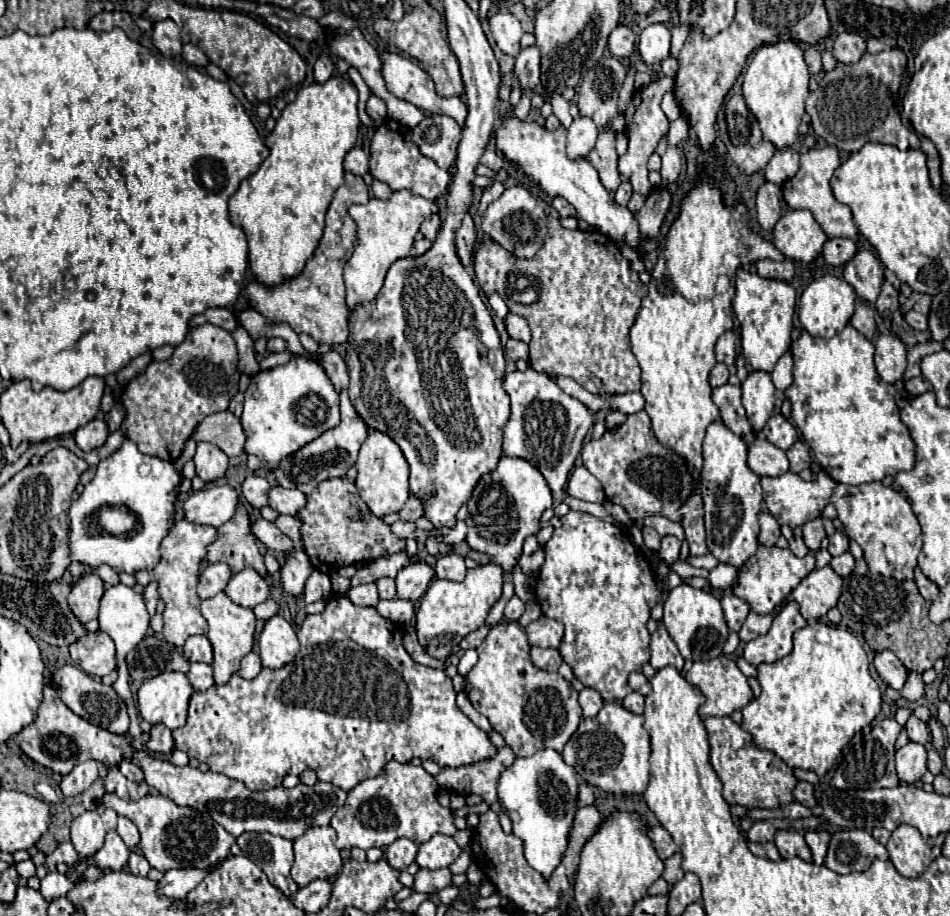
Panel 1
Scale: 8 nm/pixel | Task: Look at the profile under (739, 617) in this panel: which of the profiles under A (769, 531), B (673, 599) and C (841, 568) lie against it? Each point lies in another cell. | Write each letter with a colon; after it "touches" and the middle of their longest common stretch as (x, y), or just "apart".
A: apart
B: touches (723, 614)
C: apart

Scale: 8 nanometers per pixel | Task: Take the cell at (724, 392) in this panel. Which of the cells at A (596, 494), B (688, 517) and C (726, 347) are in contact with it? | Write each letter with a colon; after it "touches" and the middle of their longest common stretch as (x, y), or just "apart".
A: apart
B: touches (715, 404)
C: apart

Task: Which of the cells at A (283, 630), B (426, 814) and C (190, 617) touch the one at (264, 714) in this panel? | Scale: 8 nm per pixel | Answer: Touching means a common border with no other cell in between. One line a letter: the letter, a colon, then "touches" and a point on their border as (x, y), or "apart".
A: touches (298, 642)
B: touches (387, 762)
C: apart

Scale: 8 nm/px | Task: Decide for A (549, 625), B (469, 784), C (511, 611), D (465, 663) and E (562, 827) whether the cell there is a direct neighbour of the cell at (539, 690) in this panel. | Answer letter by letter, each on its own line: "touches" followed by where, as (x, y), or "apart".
A: touches (526, 637)
B: touches (512, 750)
C: touches (511, 620)
D: touches (475, 663)
E: touches (540, 750)

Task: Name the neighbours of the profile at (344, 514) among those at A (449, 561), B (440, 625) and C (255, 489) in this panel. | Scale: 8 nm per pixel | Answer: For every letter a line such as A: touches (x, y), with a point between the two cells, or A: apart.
A: apart
B: apart
C: apart

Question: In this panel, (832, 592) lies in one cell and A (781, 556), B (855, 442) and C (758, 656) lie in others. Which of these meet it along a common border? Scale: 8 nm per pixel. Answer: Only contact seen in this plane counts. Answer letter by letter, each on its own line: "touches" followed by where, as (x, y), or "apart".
A: touches (799, 583)
B: apart
C: touches (799, 609)

